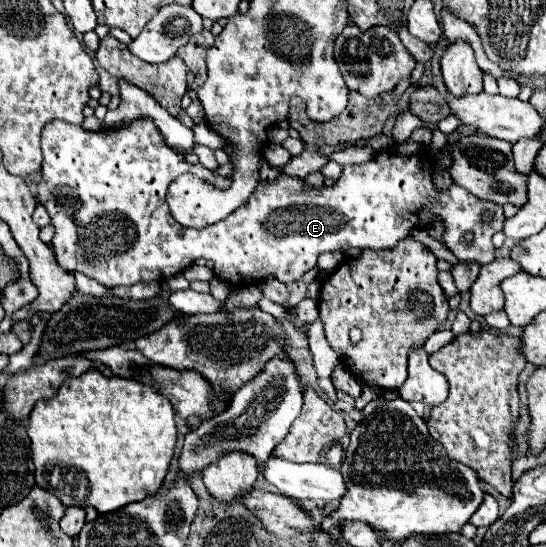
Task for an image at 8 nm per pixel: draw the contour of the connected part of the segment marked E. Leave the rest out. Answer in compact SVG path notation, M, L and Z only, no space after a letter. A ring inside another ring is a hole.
M137 118L127 126L103 128L99 132L87 132L81 126L71 126L65 122L51 122L43 128L41 148L43 168L41 182L37 186L37 200L47 208L51 224L55 226L55 236L51 240L55 258L63 270L79 270L107 288L167 280L183 272L199 258L213 260L215 276L231 288L245 288L269 276L277 278L283 284L291 284L297 282L307 270L317 266L317 258L321 252L343 252L347 248L393 248L409 234L411 228L425 228L427 222L437 214L443 218L445 224L445 246L459 260L475 260L479 264L487 264L493 260L495 254L491 236L503 228L505 220L501 206L479 200L461 186L451 184L443 192L435 190L431 182L433 166L427 156L423 168L419 154L401 158L391 152L377 152L365 164L343 166L339 180L331 188L315 188L309 186L305 180L287 174L281 174L273 182L259 180L255 192L243 206L239 206L221 222L195 230L183 228L171 216L165 200L169 184L185 172L205 174L207 182L223 182L223 176L215 176L203 166L191 166L181 154L167 148L163 134L159 132L159 128L155 128L155 122L151 118ZM483 212L491 212L493 218L485 222ZM467 234L473 234L471 242L465 240Z

